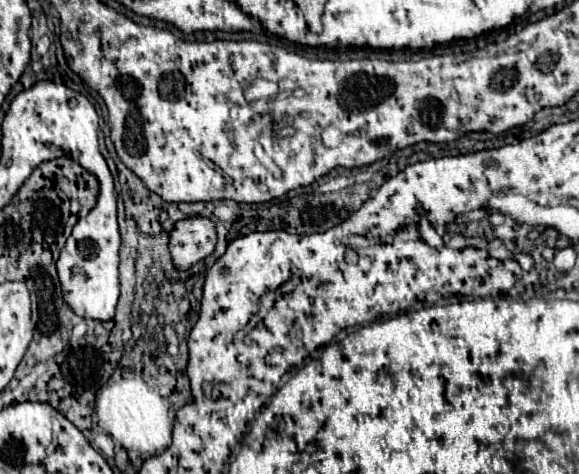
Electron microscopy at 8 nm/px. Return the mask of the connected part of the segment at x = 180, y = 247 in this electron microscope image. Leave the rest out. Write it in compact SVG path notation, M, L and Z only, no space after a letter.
M189 217L179 221L169 239L173 263L179 269L189 269L197 261L213 253L216 241L216 225L213 219Z

